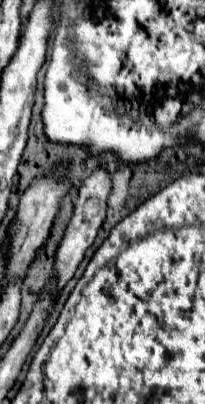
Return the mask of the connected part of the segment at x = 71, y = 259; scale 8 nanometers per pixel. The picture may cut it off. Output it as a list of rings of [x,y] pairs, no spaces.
[[[99,166],[83,180],[83,184],[79,188],[79,194],[77,194],[77,200],[75,200],[75,214],[73,214],[67,230],[65,230],[65,236],[61,240],[59,250],[57,250],[57,260],[55,260],[55,270],[53,272],[59,276],[57,284],[61,288],[73,276],[75,268],[83,260],[85,250],[93,244],[93,240],[97,236],[97,230],[101,228],[101,224],[107,216],[107,198],[109,198],[109,194],[111,194],[111,172],[105,166]]]

